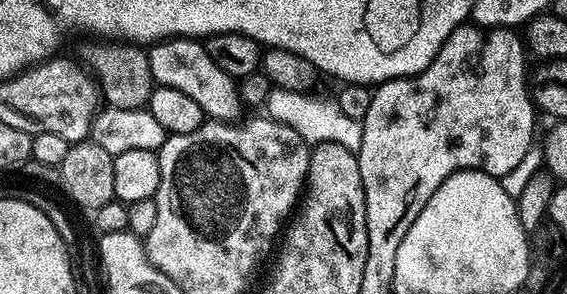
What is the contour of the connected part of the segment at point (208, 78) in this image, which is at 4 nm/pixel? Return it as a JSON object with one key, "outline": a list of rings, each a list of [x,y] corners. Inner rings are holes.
{"outline":[[[176,38],[160,40],[150,45],[147,52],[149,70],[158,86],[173,86],[181,94],[189,94],[197,106],[201,106],[204,117],[224,122],[235,122],[245,111],[242,98],[239,97],[239,86],[234,76],[225,74],[213,58],[209,58],[206,47],[195,38]]]}

